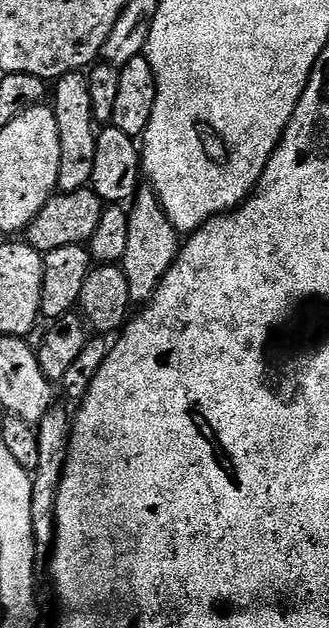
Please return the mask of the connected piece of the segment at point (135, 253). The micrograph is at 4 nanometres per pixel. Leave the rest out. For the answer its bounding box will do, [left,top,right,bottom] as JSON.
[119,187,178,306]

